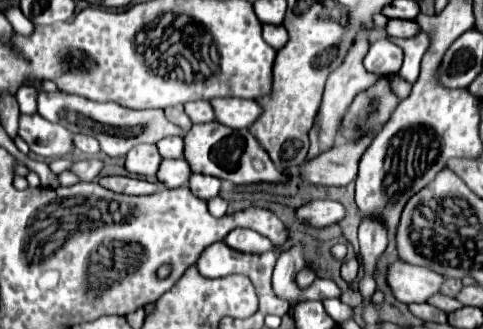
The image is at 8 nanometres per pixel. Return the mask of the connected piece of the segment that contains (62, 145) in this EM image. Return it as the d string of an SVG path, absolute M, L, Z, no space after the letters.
M39 114L19 116L19 136L29 144L31 152L43 158L59 158L73 150L73 134Z

